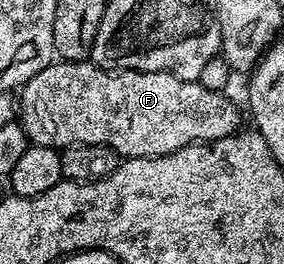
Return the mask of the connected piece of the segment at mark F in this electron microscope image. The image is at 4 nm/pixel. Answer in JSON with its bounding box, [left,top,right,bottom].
[16,62,239,157]

